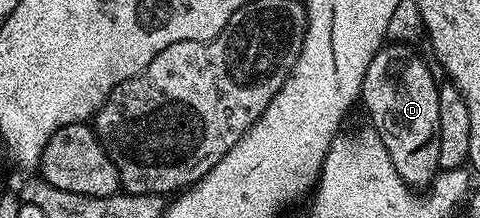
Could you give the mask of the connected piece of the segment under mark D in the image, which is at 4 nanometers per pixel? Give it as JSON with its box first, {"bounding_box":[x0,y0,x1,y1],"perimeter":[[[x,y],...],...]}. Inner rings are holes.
{"bounding_box":[361,42,441,189],"perimeter":[[[392,42],[376,50],[375,61],[367,64],[367,72],[361,81],[361,103],[367,106],[370,126],[381,137],[389,152],[389,161],[393,161],[393,169],[397,169],[401,181],[413,189],[427,189],[435,174],[441,171],[437,157],[437,97],[440,84],[427,68],[426,58],[422,54],[419,56],[414,49],[414,46],[405,43]]]}

